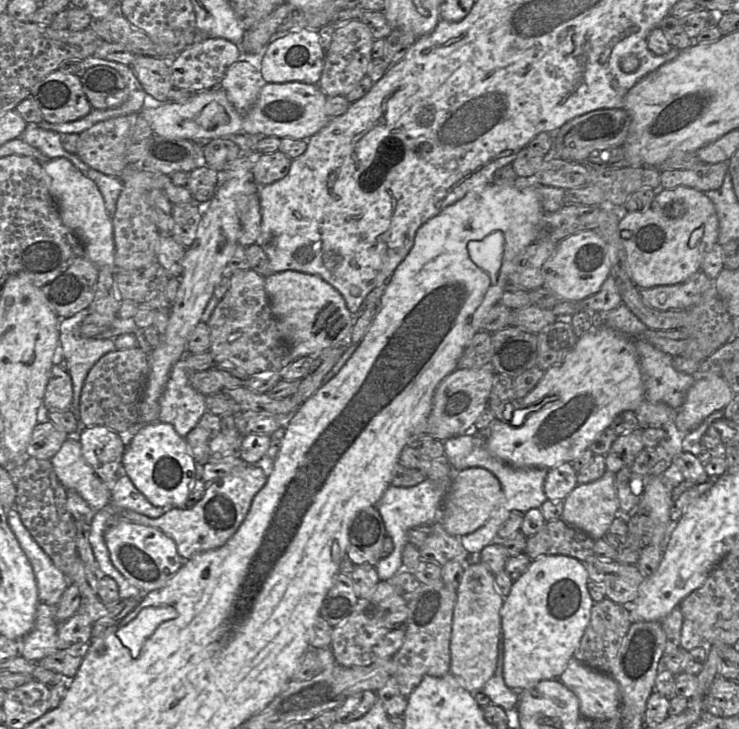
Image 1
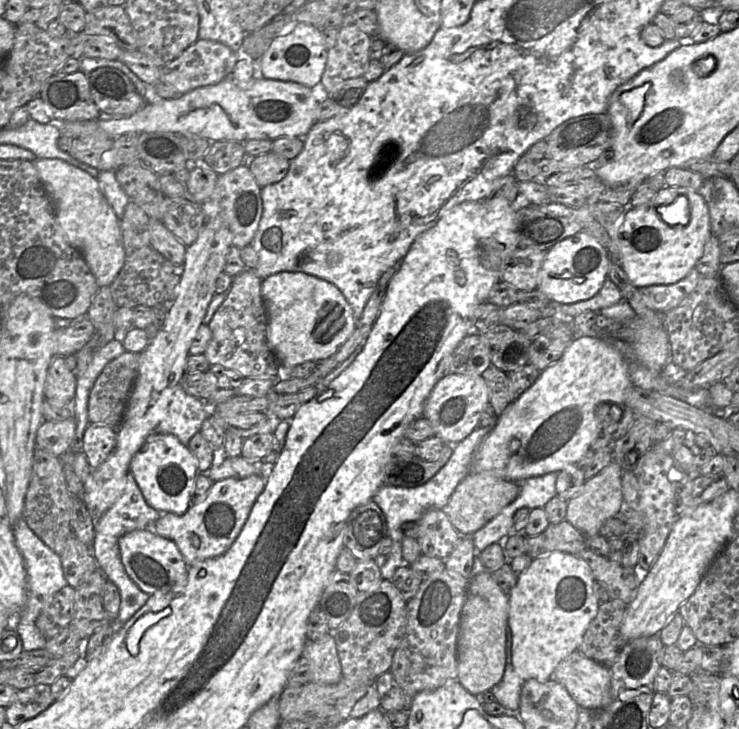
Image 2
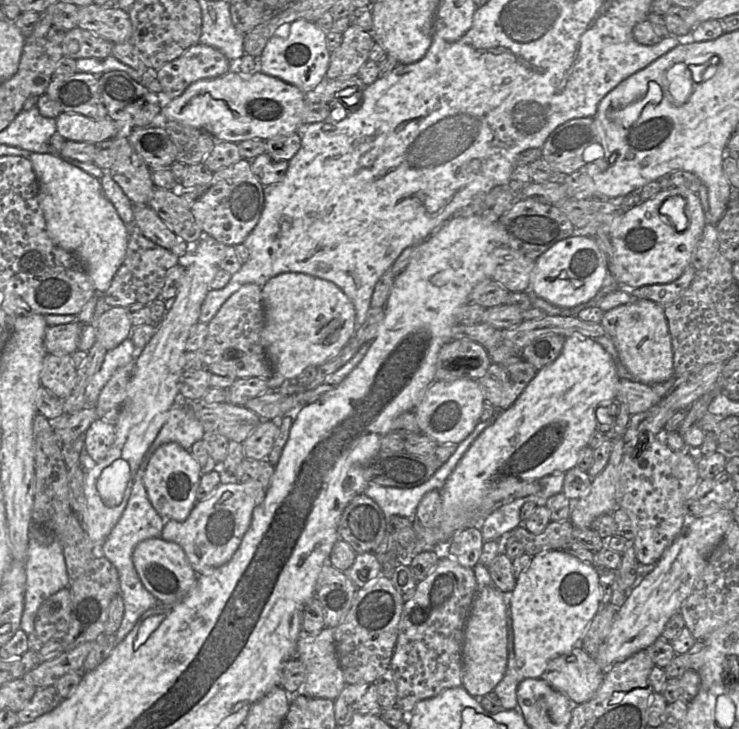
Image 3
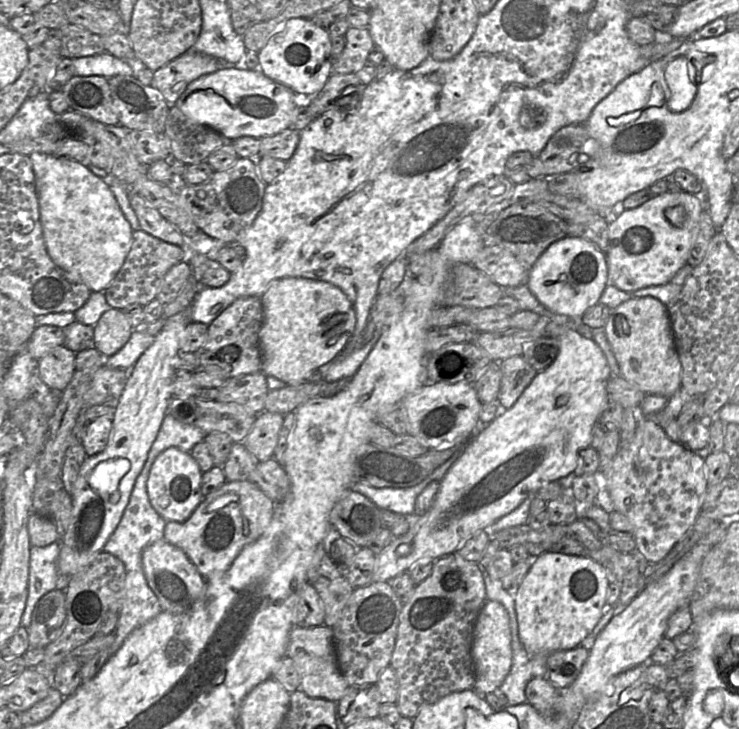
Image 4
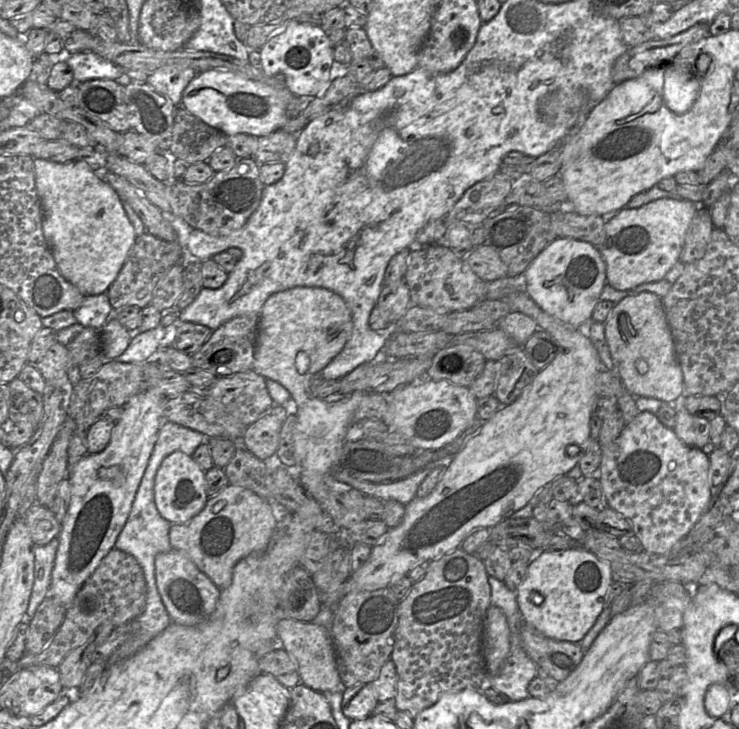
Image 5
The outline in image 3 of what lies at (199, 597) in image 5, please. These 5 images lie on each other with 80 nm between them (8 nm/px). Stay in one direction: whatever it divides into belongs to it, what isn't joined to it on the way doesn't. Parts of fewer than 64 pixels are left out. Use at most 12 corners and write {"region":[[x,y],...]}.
{"region":[[161,537],[139,542],[133,564],[164,605],[183,600],[198,574]]}

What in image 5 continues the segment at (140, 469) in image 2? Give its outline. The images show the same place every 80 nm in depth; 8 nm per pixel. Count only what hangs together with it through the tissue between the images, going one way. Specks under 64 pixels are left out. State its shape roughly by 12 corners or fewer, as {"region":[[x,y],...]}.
{"region":[[192,456],[164,458],[155,504],[171,524],[186,523],[208,499],[205,471]]}

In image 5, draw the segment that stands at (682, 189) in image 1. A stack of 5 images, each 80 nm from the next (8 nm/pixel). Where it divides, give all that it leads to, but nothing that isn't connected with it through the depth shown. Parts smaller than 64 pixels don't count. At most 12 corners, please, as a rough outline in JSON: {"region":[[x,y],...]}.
{"region":[[699,203],[624,207],[599,251],[619,291],[680,261]]}

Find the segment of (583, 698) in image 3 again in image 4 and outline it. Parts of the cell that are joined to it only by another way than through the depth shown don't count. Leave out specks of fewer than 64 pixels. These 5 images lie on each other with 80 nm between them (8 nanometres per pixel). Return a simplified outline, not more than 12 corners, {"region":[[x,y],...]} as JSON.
{"region":[[586,643],[547,657],[546,679],[571,685],[589,656]]}

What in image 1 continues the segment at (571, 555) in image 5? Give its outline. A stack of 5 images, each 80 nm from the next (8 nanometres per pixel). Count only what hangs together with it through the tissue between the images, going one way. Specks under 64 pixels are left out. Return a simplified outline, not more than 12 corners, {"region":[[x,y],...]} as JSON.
{"region":[[565,555],[532,560],[502,605],[503,679],[558,679],[594,605]]}

